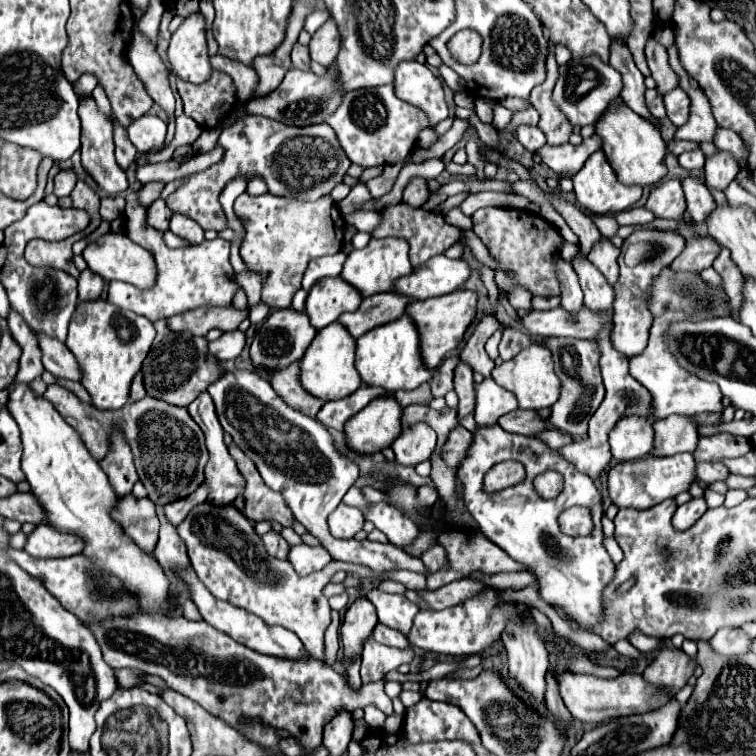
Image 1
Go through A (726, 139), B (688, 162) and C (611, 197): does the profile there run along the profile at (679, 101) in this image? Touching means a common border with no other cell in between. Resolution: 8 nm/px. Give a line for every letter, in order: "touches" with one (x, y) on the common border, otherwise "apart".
A: apart
B: apart
C: apart

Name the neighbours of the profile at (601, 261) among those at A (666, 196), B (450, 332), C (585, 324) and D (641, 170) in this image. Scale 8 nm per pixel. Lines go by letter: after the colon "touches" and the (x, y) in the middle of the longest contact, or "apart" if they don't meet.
A: apart
B: apart
C: apart
D: apart

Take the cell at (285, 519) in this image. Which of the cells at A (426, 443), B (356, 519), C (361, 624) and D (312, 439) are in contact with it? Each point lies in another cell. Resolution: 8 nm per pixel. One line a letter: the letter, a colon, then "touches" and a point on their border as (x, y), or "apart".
A: apart
B: apart
C: apart
D: touches (263, 479)

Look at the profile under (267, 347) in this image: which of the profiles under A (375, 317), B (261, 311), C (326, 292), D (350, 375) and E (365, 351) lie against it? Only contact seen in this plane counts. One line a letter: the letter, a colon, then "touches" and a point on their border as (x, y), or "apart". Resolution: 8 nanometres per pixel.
A: apart
B: touches (265, 318)
C: touches (309, 321)
D: touches (308, 346)
E: apart

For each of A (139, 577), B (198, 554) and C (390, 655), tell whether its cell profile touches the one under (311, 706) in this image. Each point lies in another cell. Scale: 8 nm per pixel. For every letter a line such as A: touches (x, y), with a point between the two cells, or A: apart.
A: touches (151, 613)
B: touches (315, 658)
C: touches (373, 681)

